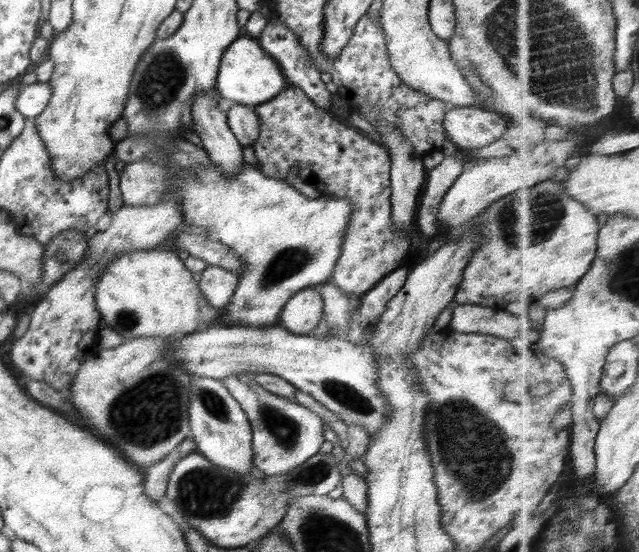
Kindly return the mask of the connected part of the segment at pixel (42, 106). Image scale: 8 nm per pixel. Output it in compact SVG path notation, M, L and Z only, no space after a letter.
M48 82L20 84L20 93L16 97L16 109L24 118L36 118L46 109L52 97L52 90Z

